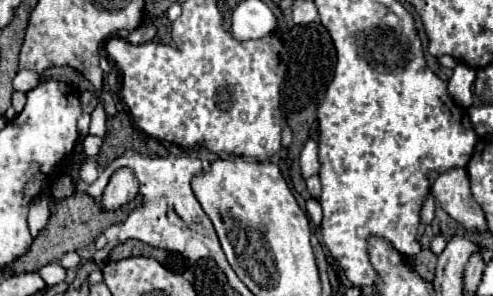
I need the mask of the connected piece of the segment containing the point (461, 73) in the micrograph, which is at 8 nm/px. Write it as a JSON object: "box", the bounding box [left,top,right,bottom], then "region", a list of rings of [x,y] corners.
{"box":[447,63,475,107],"region":[[[459,63],[453,69],[453,75],[447,83],[447,91],[455,99],[455,103],[459,103],[461,107],[469,107],[469,99],[473,99],[473,95],[471,95],[473,81],[475,81],[475,71],[471,67]]]}

